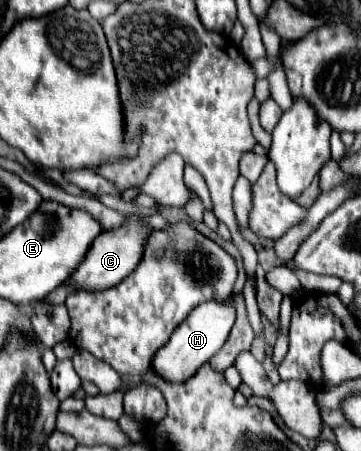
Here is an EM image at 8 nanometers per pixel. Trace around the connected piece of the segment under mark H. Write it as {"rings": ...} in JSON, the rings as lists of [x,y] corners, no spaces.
{"rings":[[[204,302],[198,308],[194,308],[188,318],[174,330],[170,336],[170,342],[164,344],[152,358],[152,370],[160,374],[162,378],[168,378],[170,382],[182,382],[184,378],[190,378],[196,374],[196,370],[206,364],[224,344],[228,338],[228,332],[236,320],[236,310],[230,302]]]}

